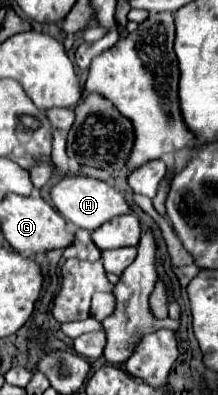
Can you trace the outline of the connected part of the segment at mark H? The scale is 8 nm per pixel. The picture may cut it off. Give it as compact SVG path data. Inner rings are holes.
M66 176L66 178L62 178L52 188L52 202L68 222L72 222L72 224L76 224L78 228L84 228L84 230L96 230L104 222L108 222L108 220L112 220L120 214L128 214L126 210L130 210L130 206L126 206L126 200L118 190L114 190L112 186L108 186L102 180L86 178L86 176Z

